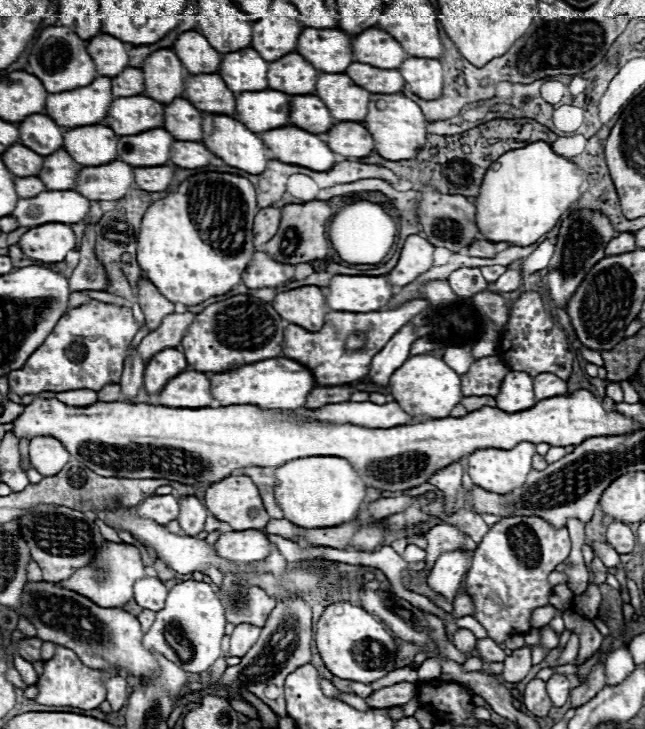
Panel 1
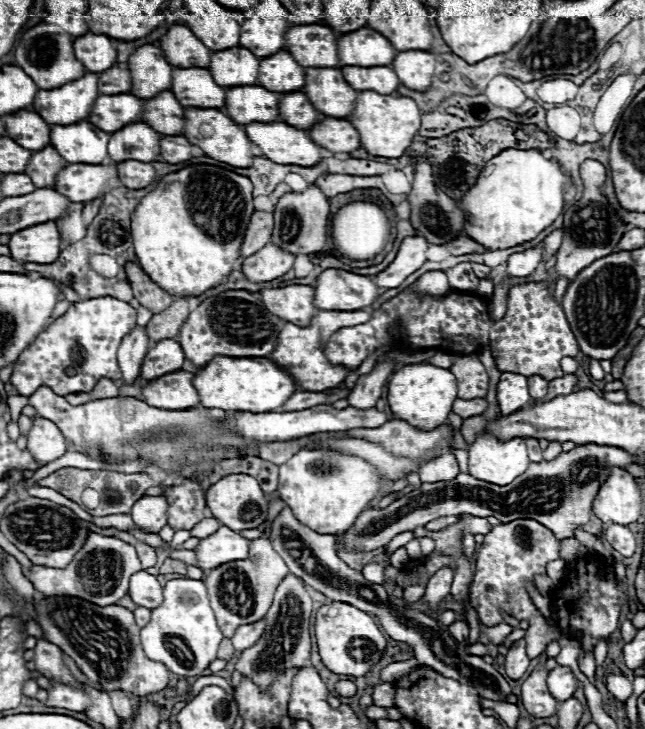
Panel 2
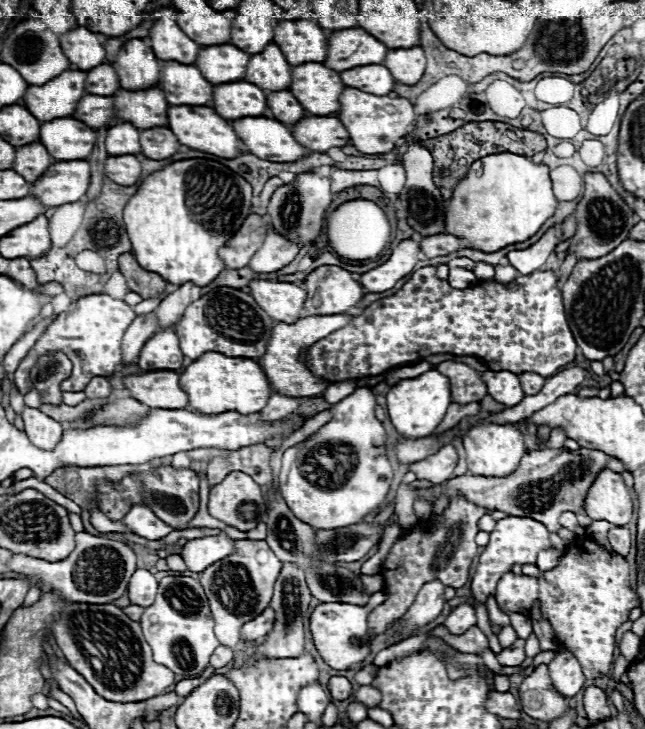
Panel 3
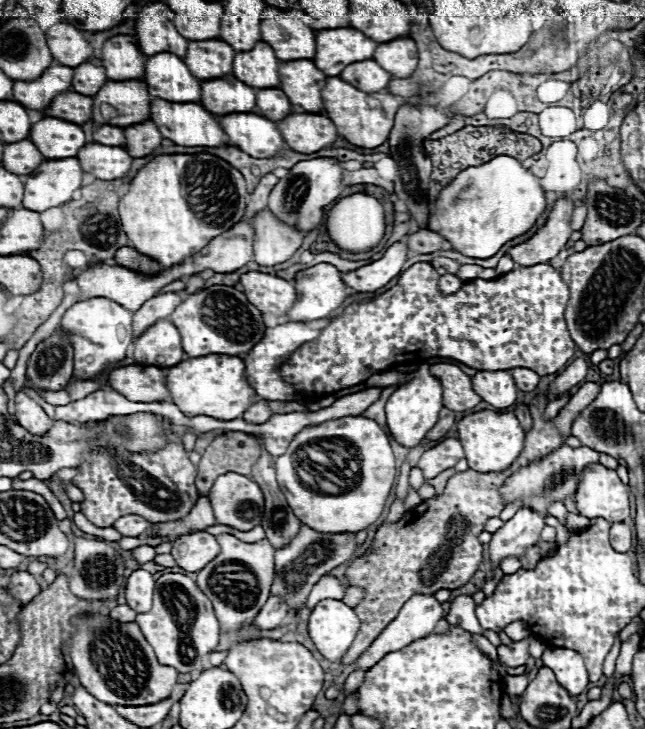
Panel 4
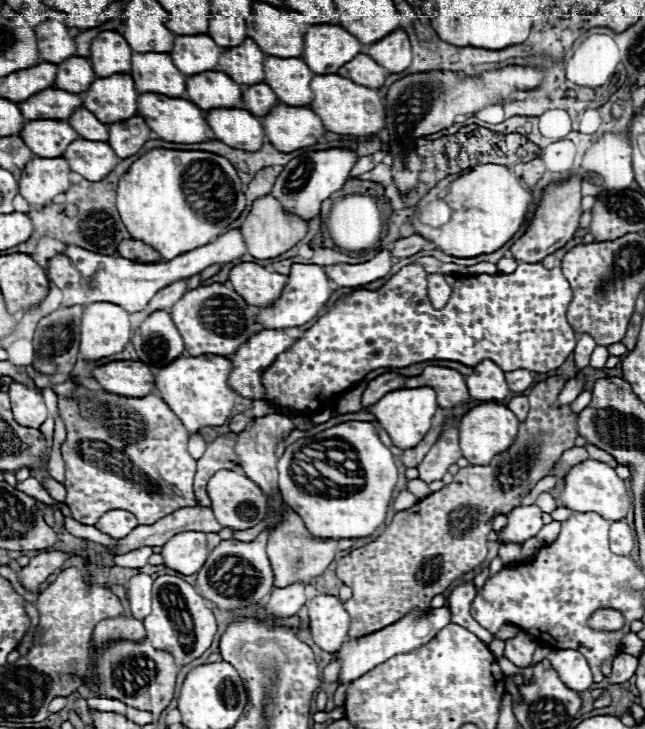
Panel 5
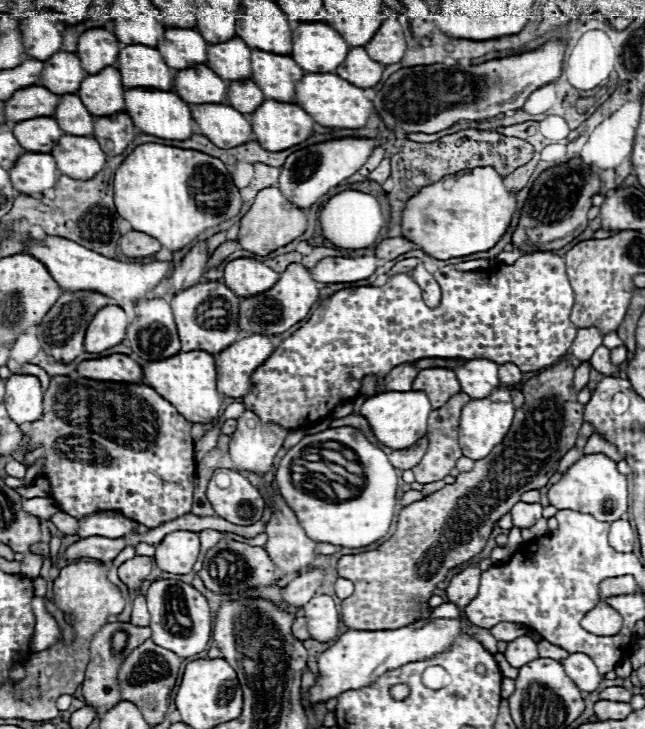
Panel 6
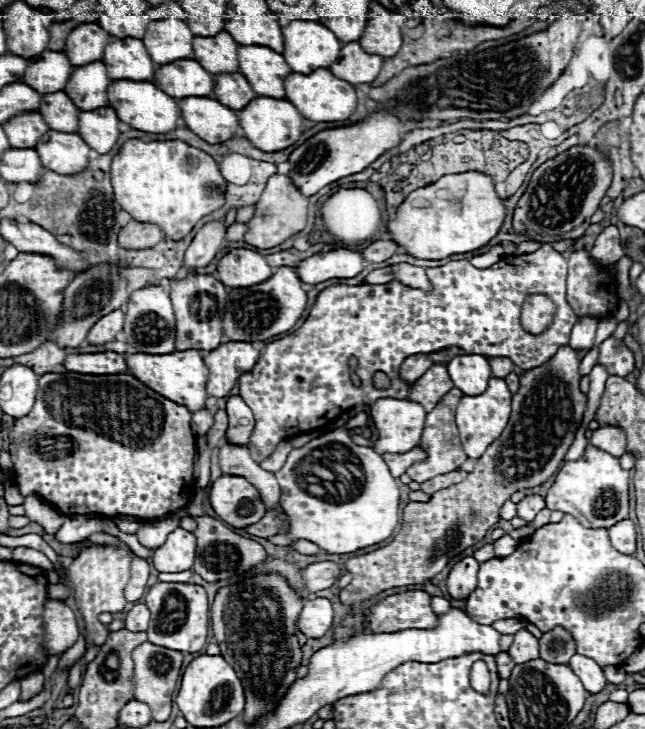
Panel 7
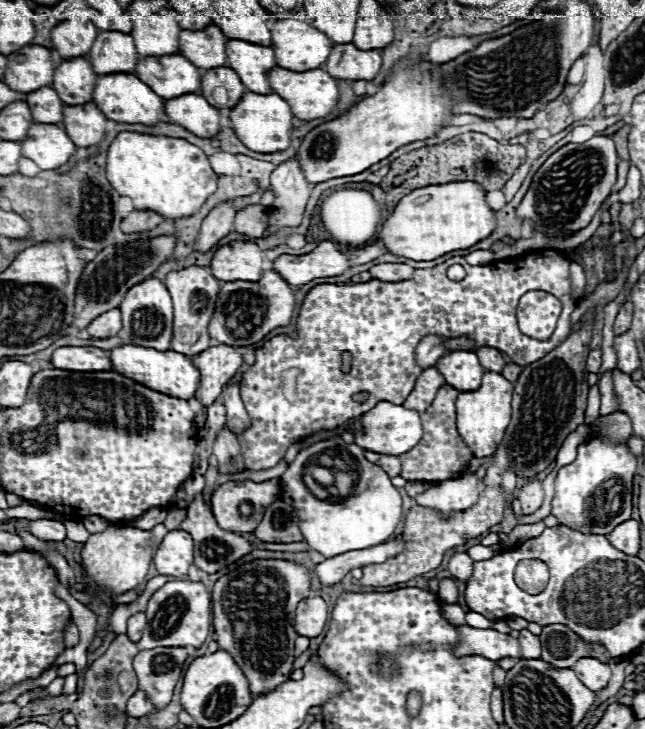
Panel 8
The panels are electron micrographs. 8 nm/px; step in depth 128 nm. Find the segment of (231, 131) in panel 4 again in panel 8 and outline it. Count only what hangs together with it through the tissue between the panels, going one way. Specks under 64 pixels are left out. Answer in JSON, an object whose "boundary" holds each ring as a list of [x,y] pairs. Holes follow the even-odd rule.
{"boundary":[[[184,94],[164,102],[164,112],[172,124],[186,128],[200,138],[218,134],[218,110],[210,106],[200,94]]]}

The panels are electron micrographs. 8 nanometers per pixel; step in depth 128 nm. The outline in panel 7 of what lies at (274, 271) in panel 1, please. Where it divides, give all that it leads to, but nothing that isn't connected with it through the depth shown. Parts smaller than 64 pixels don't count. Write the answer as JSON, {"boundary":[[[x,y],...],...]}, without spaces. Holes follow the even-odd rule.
{"boundary":[[[272,174],[264,194],[258,200],[256,212],[248,222],[248,232],[244,240],[256,248],[274,248],[306,226],[306,210],[308,210],[308,198],[302,196],[296,184],[292,184],[292,178],[288,174]]]}

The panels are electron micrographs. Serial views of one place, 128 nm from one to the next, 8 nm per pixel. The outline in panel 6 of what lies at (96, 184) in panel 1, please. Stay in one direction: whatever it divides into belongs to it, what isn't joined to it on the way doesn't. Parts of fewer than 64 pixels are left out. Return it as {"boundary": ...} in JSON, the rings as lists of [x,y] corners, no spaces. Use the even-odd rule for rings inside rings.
{"boundary":[[[26,152],[8,170],[14,188],[22,194],[42,194],[58,182],[58,168],[50,154]]]}

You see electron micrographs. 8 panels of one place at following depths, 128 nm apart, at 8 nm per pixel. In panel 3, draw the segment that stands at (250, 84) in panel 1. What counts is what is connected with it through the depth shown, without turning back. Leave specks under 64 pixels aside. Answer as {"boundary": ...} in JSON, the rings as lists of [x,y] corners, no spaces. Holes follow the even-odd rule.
{"boundary":[[[218,44],[218,46],[202,46],[196,56],[196,68],[204,72],[204,78],[210,84],[224,84],[236,82],[244,78],[248,54],[232,44]]]}

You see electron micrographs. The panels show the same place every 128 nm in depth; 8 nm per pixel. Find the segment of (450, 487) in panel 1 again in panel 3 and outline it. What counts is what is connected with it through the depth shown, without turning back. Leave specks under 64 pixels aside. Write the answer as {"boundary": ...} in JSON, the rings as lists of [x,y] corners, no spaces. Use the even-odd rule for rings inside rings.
{"boundary":[[[448,442],[436,454],[428,456],[426,460],[410,464],[410,470],[418,476],[418,480],[430,480],[430,482],[436,484],[436,482],[446,480],[452,474],[454,466],[456,466],[456,460],[458,460],[458,452]]]}

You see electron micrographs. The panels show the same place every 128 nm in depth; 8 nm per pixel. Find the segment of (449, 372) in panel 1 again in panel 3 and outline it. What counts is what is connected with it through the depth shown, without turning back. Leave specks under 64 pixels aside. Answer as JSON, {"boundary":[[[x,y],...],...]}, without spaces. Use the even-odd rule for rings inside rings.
{"boundary":[[[428,370],[416,378],[406,378],[400,380],[396,386],[392,386],[386,396],[386,402],[388,402],[390,420],[400,436],[424,438],[434,432],[434,428],[444,418],[446,408],[450,406],[450,382],[438,370]]]}

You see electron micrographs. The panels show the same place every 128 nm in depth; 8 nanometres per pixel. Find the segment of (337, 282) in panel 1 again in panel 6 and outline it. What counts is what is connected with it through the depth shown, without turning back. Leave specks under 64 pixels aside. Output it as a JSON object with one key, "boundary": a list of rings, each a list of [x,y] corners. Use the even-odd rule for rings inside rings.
{"boundary":[[[290,264],[282,274],[280,280],[266,292],[248,296],[240,300],[240,316],[238,316],[238,326],[244,334],[266,334],[274,336],[280,332],[286,332],[300,320],[304,320],[312,308],[312,304],[318,300],[318,282],[312,280],[310,272],[302,264]]]}

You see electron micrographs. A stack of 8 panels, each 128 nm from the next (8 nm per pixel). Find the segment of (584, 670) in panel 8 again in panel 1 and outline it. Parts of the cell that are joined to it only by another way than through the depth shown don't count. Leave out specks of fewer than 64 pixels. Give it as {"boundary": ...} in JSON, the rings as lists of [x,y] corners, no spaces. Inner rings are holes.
{"boundary":[[[554,674],[546,682],[546,690],[548,690],[548,696],[550,696],[552,704],[562,706],[570,696],[570,680],[564,674]]]}

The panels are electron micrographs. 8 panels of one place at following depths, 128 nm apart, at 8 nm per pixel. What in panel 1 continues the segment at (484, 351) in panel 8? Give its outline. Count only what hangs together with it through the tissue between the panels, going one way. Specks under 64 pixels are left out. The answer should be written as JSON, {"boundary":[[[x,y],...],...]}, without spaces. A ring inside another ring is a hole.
{"boundary":[[[538,374],[534,378],[534,396],[536,400],[562,396],[566,394],[566,380],[554,376],[554,374]]]}

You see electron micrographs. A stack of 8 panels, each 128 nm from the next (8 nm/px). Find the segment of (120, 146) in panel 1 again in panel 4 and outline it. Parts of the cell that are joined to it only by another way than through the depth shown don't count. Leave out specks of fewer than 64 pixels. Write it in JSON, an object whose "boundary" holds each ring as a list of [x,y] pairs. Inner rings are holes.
{"boundary":[[[96,126],[92,128],[92,138],[100,144],[108,144],[108,146],[124,146],[124,132],[118,126]]]}

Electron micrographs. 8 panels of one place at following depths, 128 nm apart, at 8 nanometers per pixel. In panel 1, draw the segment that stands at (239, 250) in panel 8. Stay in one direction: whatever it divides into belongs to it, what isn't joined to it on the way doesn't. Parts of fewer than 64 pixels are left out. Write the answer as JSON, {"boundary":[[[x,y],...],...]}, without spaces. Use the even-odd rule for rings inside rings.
{"boundary":[[[300,286],[294,290],[278,292],[272,300],[276,312],[310,332],[316,332],[324,326],[324,316],[330,312],[326,306],[326,288],[318,286]]]}

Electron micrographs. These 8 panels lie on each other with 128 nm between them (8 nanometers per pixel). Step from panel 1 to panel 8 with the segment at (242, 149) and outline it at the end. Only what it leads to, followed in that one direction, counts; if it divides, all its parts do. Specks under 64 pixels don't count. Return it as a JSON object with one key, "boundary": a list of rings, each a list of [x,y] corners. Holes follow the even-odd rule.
{"boundary":[[[124,72],[98,76],[94,82],[92,102],[106,118],[124,124],[156,124],[160,122],[160,114],[164,112],[164,98],[152,92],[152,88],[140,82],[140,78],[136,78],[134,74],[124,74]]]}

